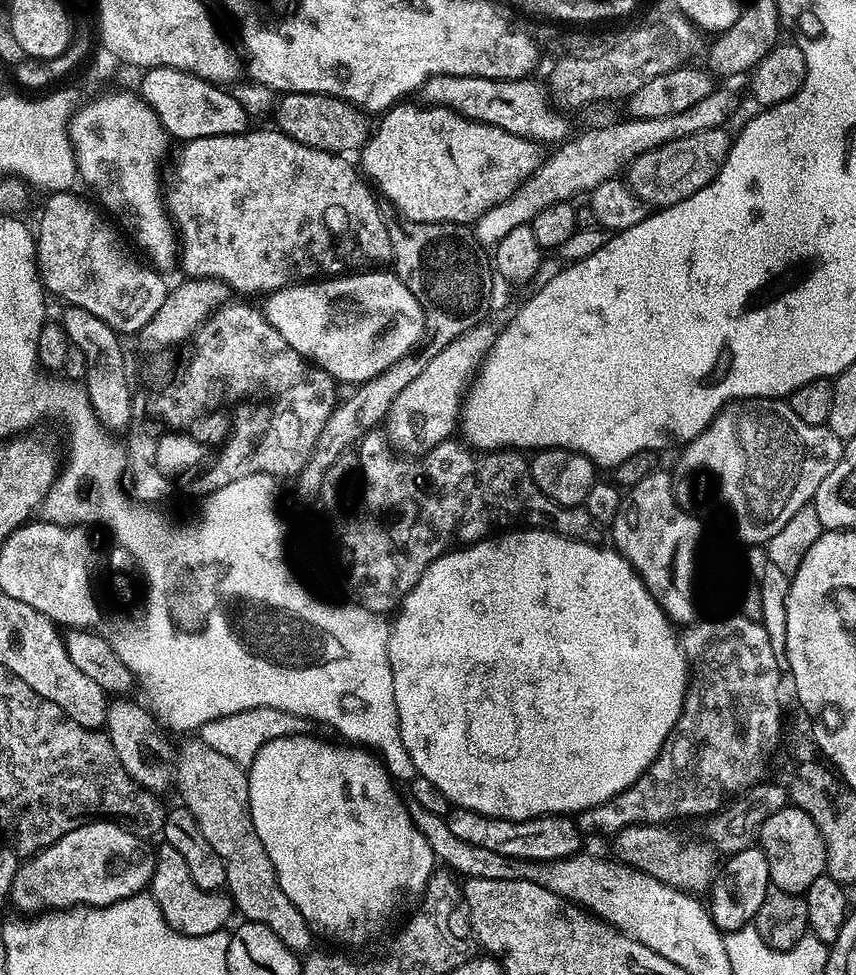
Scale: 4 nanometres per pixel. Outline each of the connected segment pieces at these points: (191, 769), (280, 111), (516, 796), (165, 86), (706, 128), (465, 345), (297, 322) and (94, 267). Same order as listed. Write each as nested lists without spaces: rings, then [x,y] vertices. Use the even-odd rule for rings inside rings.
[[[200,738],[185,740],[188,741],[178,748],[174,756],[174,788],[180,791],[183,807],[190,810],[198,830],[202,830],[202,838],[214,846],[214,854],[224,859],[226,892],[235,911],[239,915],[241,912],[245,921],[274,930],[290,951],[307,953],[313,947],[314,933],[280,889],[266,846],[262,846],[254,830],[248,801],[247,771],[217,750],[212,750]]]
[[[320,92],[283,93],[274,109],[275,118],[275,127],[294,138],[294,142],[302,142],[302,146],[323,152],[359,153],[370,135],[369,117],[361,109],[347,100],[339,100],[337,96],[323,96]]]
[[[539,526],[504,530],[496,535],[449,550],[430,562],[416,585],[404,596],[394,616],[396,621],[391,621],[388,661],[394,678],[394,702],[398,710],[400,737],[418,775],[430,778],[430,782],[446,794],[449,805],[503,820],[579,814],[614,798],[651,766],[652,759],[668,741],[670,730],[680,717],[684,691],[690,679],[690,664],[685,649],[680,649],[676,641],[677,629],[673,621],[665,616],[658,601],[648,593],[648,587],[632,563],[621,556],[615,547],[599,548],[588,540],[561,536]]]
[[[150,68],[143,73],[138,91],[140,99],[146,101],[150,110],[158,114],[162,126],[167,130],[169,137],[180,139],[180,142],[206,138],[207,136],[233,136],[239,132],[249,131],[249,116],[234,100],[231,91],[215,84],[209,84],[208,81],[198,78],[189,72],[179,72],[173,68]]]
[[[714,90],[702,102],[690,106],[688,110],[682,110],[680,114],[670,114],[666,118],[646,118],[645,120],[633,120],[623,118],[617,124],[608,124],[605,128],[588,128],[580,132],[576,137],[565,139],[555,149],[552,157],[545,159],[537,168],[533,176],[528,176],[498,206],[486,210],[474,222],[474,231],[477,240],[485,246],[494,246],[514,226],[519,224],[531,224],[532,220],[546,206],[554,206],[565,202],[575,201],[575,196],[590,194],[602,182],[619,177],[627,169],[634,158],[662,146],[666,142],[674,142],[683,136],[698,134],[699,132],[711,133],[711,128],[724,124],[728,115],[732,112],[732,96],[728,92]]]
[[[481,322],[475,328],[466,330],[446,350],[438,350],[434,358],[430,358],[430,366],[394,398],[388,411],[386,421],[386,436],[391,447],[397,453],[408,458],[419,458],[430,448],[437,448],[444,440],[457,431],[458,421],[462,416],[462,395],[466,390],[464,372],[469,374],[477,371],[482,357],[487,353],[494,339],[493,329],[487,328],[487,323]]]
[[[364,270],[357,276],[337,275],[335,278],[320,278],[315,282],[302,284],[289,284],[286,288],[280,288],[267,297],[262,304],[264,319],[290,342],[298,354],[302,354],[305,360],[316,365],[322,371],[327,372],[333,380],[343,382],[348,386],[355,386],[364,381],[382,374],[398,358],[402,358],[411,352],[420,343],[420,337],[424,334],[424,315],[422,308],[406,290],[406,286],[396,277],[392,270]]]
[[[53,192],[45,199],[48,201],[40,216],[40,232],[38,228],[34,236],[40,279],[51,295],[53,292],[65,300],[65,305],[90,310],[90,314],[102,318],[118,334],[138,334],[154,318],[158,306],[162,306],[169,285],[164,285],[165,277],[157,269],[128,256],[120,245],[121,233],[74,193]]]

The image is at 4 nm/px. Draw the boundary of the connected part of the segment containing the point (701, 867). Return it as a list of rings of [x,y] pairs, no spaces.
[[[631,824],[626,826],[621,832],[611,837],[610,844],[616,847],[615,859],[621,864],[627,864],[629,868],[636,869],[637,872],[650,874],[650,878],[658,878],[658,882],[668,884],[672,888],[678,888],[682,892],[689,894],[707,893],[711,889],[712,881],[716,879],[718,871],[717,853],[711,847],[705,846],[703,848],[700,844],[687,844],[686,841],[679,840],[668,828],[671,827],[654,824]]]

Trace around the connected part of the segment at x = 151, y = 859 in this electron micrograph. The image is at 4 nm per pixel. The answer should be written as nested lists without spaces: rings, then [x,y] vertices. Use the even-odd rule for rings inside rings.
[[[108,818],[78,826],[17,867],[11,903],[16,903],[17,913],[39,914],[77,906],[101,908],[141,895],[151,885],[156,865],[153,849],[144,844],[141,837]]]

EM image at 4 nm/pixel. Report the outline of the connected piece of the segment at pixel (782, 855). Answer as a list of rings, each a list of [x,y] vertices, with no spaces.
[[[785,806],[766,818],[758,829],[758,847],[766,854],[771,887],[803,894],[814,878],[825,875],[826,846],[818,826],[800,808]]]

